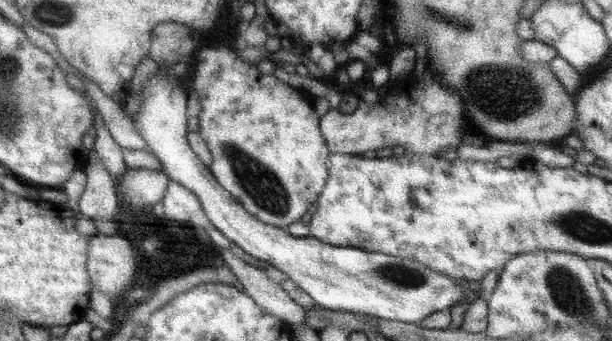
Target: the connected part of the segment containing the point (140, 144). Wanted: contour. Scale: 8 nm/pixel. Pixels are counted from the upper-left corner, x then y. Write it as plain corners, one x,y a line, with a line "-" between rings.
84,74
83,76
86,78
83,82
85,90
91,96
92,101
94,102
94,104
96,104
96,108
103,116
104,122
106,123
108,130
111,132
111,135
114,137
114,140
116,140
116,142
122,148
130,150
148,149
149,146
147,145
147,142
144,140
144,137
134,129
134,123
132,123
132,118
125,115
122,103
118,103
115,100
109,98
109,96
104,94
104,92
100,90
100,87
97,86
97,84
93,82
91,78
88,78

